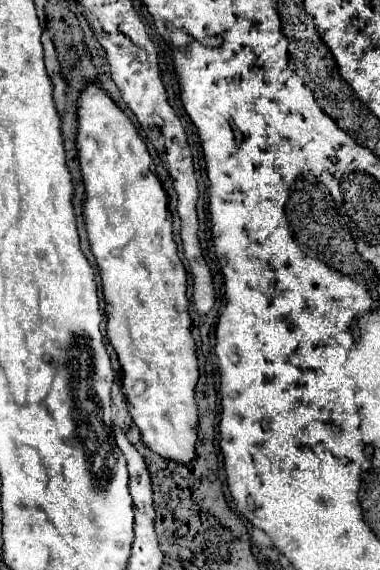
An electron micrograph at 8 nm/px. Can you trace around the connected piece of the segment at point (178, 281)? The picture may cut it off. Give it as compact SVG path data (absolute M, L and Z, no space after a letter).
M87 81L85 87L79 91L79 97L75 101L75 115L77 115L77 137L75 137L75 147L79 155L79 167L83 175L83 185L85 185L85 205L83 205L83 215L85 215L85 229L91 245L91 253L95 255L99 275L101 275L101 285L103 285L103 297L105 297L105 317L107 317L107 337L111 347L117 353L119 365L123 369L123 393L127 397L127 407L129 415L135 421L135 425L141 431L143 441L161 457L187 463L191 457L195 457L195 443L197 443L197 405L195 405L195 385L199 379L199 369L197 369L197 357L195 357L195 341L191 337L191 317L189 317L189 301L187 301L187 275L185 267L177 255L177 245L173 241L173 221L167 211L167 193L163 191L155 169L151 155L147 151L147 145L143 143L141 135L137 133L135 125L129 121L129 117L113 103L113 99L103 91L95 81Z

